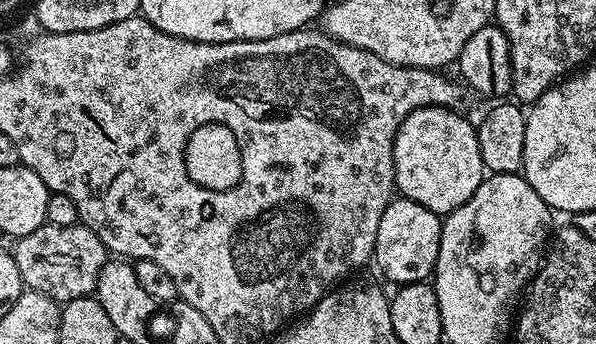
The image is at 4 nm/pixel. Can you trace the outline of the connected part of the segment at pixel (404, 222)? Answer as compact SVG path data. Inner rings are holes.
M403 196L390 201L383 211L383 219L379 219L379 235L375 235L373 248L375 265L377 261L381 277L400 286L410 285L412 281L429 281L439 259L441 223L442 218L438 214Z

